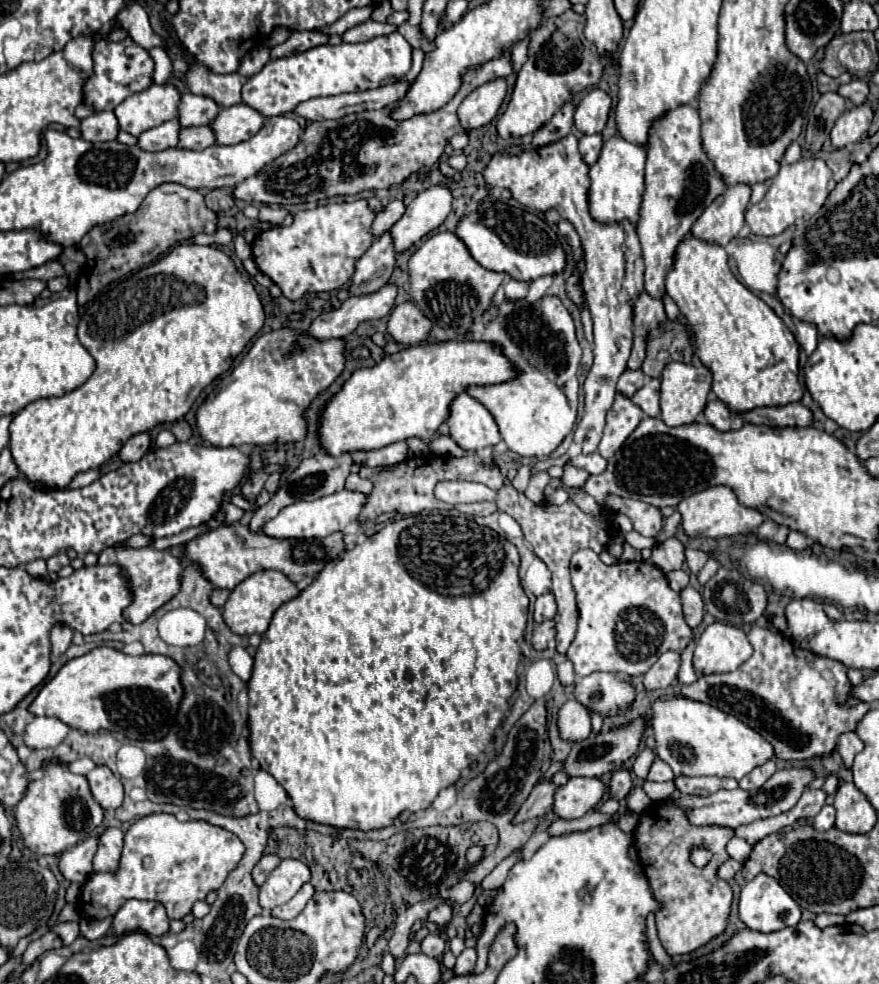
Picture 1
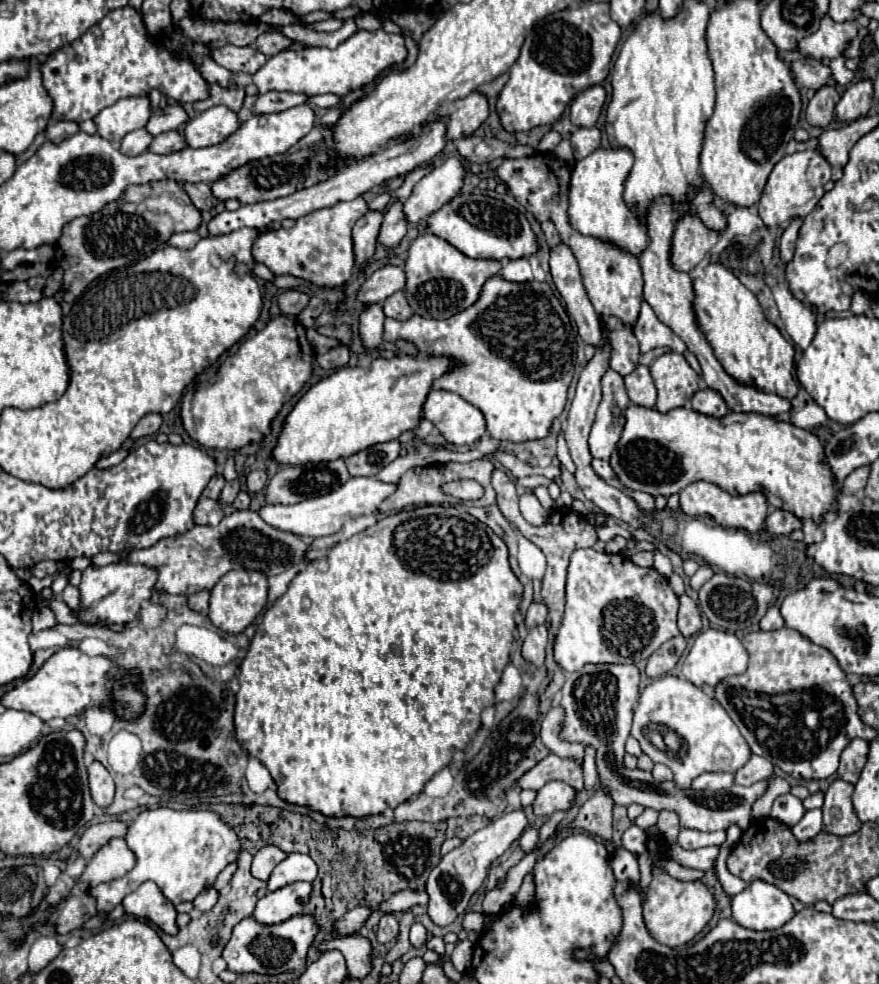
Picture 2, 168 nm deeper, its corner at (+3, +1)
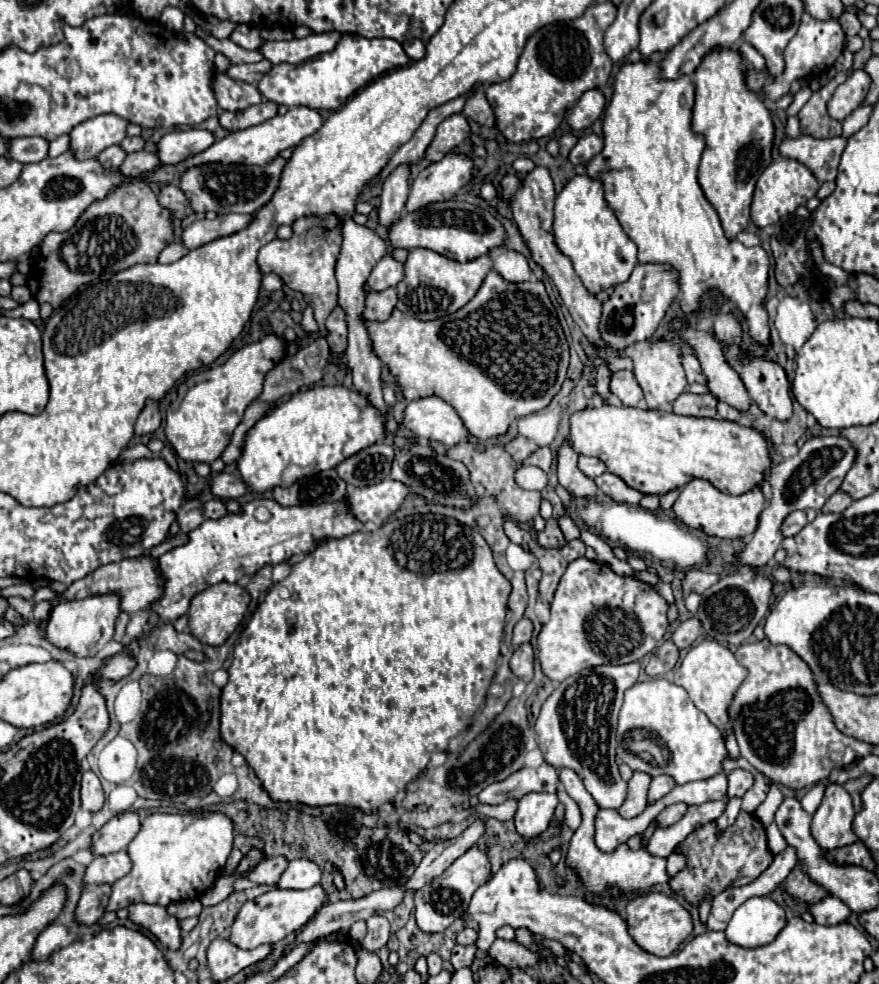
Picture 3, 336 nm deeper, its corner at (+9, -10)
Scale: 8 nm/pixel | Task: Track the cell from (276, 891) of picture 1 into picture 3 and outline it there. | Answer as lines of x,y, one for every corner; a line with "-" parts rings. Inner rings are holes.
292,860
284,874
280,876
276,888
294,888
304,890
320,882
320,868
310,860

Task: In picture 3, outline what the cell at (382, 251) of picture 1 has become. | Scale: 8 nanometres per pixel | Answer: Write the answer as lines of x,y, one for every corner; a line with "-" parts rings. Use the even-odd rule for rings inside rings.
406,164
398,166
382,184
382,204
378,210
380,224
388,228
392,220
398,220
404,214
404,204
408,198
408,176
410,168

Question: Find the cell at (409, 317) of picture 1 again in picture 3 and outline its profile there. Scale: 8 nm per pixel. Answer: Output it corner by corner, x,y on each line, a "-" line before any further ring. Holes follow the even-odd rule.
388,288
384,292
370,292
366,294
366,310
364,318
370,322
384,322
392,316
396,308
396,288

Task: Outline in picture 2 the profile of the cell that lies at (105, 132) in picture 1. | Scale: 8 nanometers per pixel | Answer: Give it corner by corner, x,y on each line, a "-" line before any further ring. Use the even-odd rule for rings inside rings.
50,121
44,131
46,131
46,141
60,143
60,141
72,137
74,133
78,133
78,123
70,123
70,121

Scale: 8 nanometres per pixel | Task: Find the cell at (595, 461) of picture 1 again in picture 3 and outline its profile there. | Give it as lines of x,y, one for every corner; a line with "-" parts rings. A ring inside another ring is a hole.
610,472
600,474
598,478
594,478
594,482
596,482
596,486
598,486
606,496
610,496
610,498
616,500
616,502
638,504
638,502
642,500
642,496
644,496
644,494
640,494
638,490
626,486
618,476
614,476
614,474
610,474

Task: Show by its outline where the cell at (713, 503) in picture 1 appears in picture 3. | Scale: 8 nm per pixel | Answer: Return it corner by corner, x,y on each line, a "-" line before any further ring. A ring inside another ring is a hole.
692,480
682,488
672,510
674,510
676,518
680,518
688,528
696,528
696,530
702,530
702,532
706,532
710,536
718,536
718,538
744,540
750,534
754,534
764,506
766,506
766,500
764,500
764,494
760,488
754,488
742,496
730,496
730,494
722,494
706,480

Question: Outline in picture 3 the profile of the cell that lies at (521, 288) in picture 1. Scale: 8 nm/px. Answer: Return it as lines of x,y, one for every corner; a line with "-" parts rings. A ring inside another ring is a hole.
506,250
502,256
498,256
494,260
494,270
506,282
512,282
512,284
528,282
528,278
530,278
530,268
528,268
526,258
518,252
512,252
512,250

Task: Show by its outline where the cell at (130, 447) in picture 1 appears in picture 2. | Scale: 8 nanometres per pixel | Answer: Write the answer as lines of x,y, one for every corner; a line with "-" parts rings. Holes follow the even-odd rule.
148,413
148,415
144,415
138,421
138,425
134,427
132,439
140,439
140,437
146,437
146,435
154,435
158,431
160,423
162,423
162,415
160,413

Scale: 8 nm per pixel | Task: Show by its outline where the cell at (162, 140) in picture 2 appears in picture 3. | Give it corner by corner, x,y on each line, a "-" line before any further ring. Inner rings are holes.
140,150
140,152
132,152
126,156
124,164
120,166
120,172
126,176
140,176
148,170
154,170
156,166
160,166
160,158
156,156
156,152

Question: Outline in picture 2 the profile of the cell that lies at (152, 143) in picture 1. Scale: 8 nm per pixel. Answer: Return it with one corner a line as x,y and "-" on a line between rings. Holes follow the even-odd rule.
138,129
138,131
130,131
124,135
124,139
120,141
120,151
124,155
140,155
146,151
146,147
150,145
152,137
150,133
146,133
144,129

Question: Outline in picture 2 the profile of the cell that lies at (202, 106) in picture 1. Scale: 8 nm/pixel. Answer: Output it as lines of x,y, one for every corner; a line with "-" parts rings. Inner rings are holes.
174,103
174,105
168,105
164,109
156,109
152,113
152,117
148,119
144,129
150,135
158,135
158,133
164,133
164,131
174,131
176,127
184,125
186,121
188,121
188,113
184,111
182,105

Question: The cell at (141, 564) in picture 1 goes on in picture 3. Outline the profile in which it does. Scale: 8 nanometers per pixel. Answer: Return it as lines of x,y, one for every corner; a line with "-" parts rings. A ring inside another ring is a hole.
92,594
82,600
60,602
50,612
50,620
46,624
46,638
54,646
66,648
76,656
96,656
102,646
112,640
112,632
120,612
122,608
118,594

